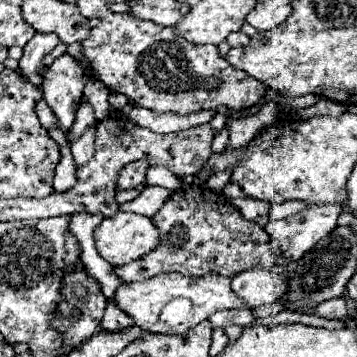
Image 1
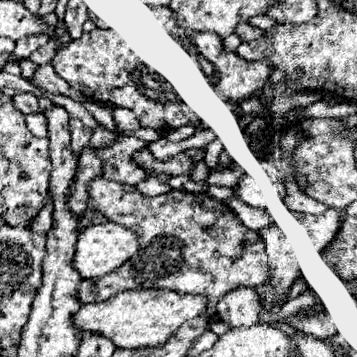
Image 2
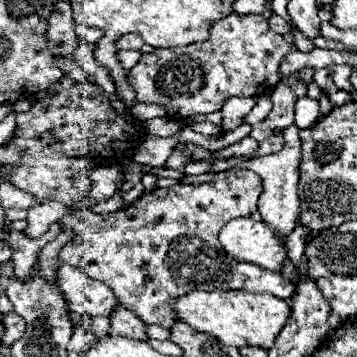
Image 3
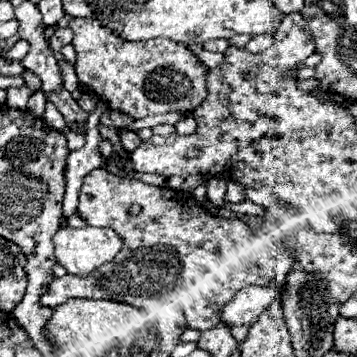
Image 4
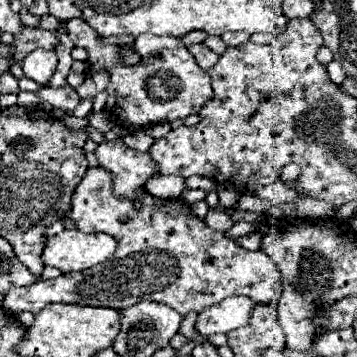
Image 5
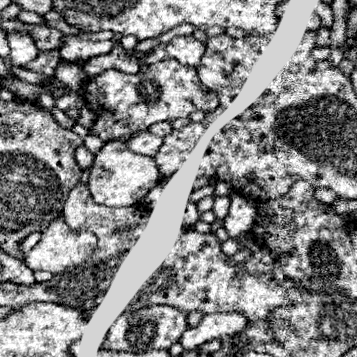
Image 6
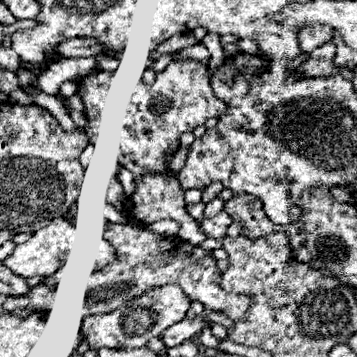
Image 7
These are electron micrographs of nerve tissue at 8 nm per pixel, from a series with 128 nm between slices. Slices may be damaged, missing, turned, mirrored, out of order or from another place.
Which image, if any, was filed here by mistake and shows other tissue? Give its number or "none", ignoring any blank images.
none

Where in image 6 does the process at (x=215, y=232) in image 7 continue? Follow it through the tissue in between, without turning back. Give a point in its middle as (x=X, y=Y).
(x=221, y=207)

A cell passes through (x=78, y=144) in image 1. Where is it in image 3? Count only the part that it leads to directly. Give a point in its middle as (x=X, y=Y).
(x=282, y=114)

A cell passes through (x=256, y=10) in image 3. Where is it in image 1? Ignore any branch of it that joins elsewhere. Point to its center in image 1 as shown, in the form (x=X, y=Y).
(x=166, y=11)

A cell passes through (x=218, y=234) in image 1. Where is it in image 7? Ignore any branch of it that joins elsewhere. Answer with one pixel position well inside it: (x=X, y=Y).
(x=145, y=263)

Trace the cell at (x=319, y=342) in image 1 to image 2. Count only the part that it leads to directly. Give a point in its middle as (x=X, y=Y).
(x=242, y=356)

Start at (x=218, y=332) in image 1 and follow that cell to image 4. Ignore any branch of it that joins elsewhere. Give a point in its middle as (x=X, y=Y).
(x=182, y=351)

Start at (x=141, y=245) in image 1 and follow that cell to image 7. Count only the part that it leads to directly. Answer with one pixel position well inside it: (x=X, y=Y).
(x=50, y=248)

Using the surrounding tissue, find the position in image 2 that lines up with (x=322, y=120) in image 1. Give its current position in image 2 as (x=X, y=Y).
(x=324, y=119)

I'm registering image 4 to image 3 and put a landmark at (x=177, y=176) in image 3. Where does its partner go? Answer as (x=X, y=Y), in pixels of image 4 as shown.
(x=175, y=179)

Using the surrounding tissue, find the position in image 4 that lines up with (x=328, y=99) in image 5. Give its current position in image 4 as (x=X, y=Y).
(x=324, y=102)

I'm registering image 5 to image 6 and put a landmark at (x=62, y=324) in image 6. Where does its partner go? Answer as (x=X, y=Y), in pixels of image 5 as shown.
(x=69, y=328)

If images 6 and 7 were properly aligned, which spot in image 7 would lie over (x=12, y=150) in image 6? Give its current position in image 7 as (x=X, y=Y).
(x=18, y=154)

